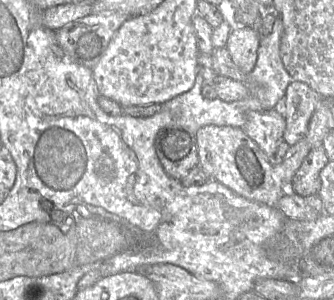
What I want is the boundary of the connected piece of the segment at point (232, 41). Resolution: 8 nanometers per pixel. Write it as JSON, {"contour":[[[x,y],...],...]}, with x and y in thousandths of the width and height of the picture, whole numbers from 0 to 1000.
{"contour":[[[701,87],[689,100],[674,160],[701,213],[734,247],[763,220],[775,133],[775,110],[751,90]]]}

